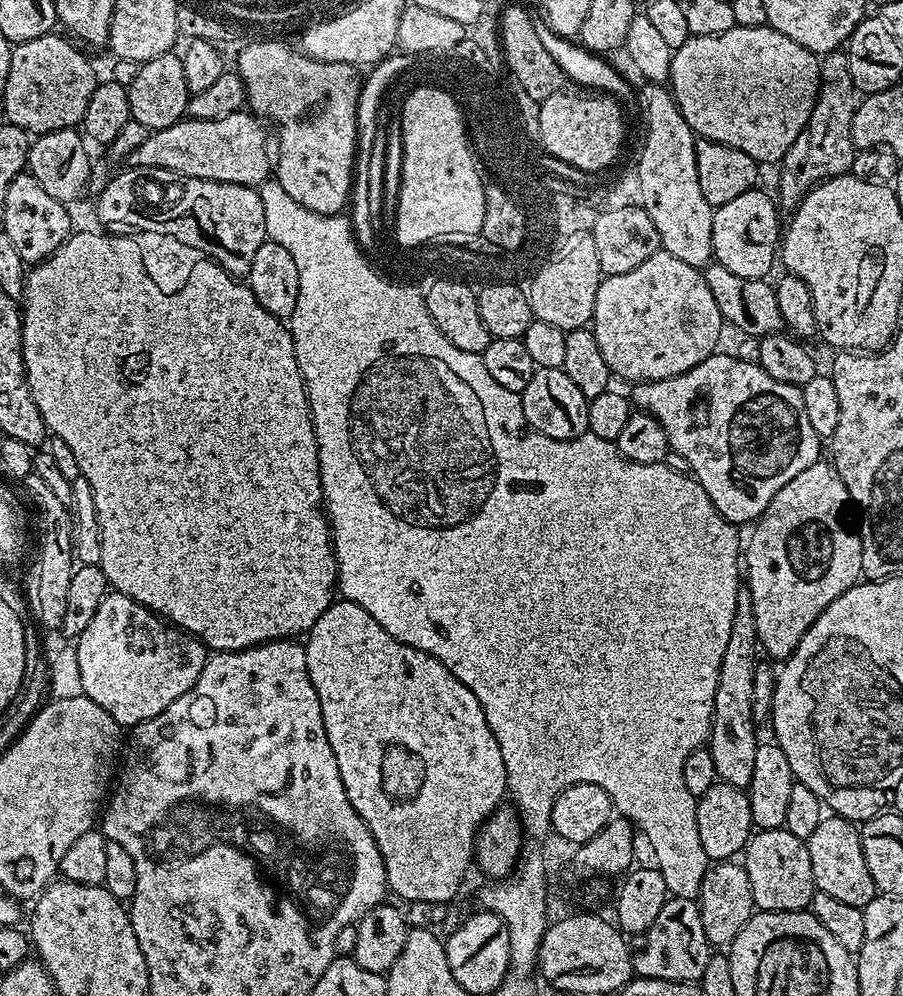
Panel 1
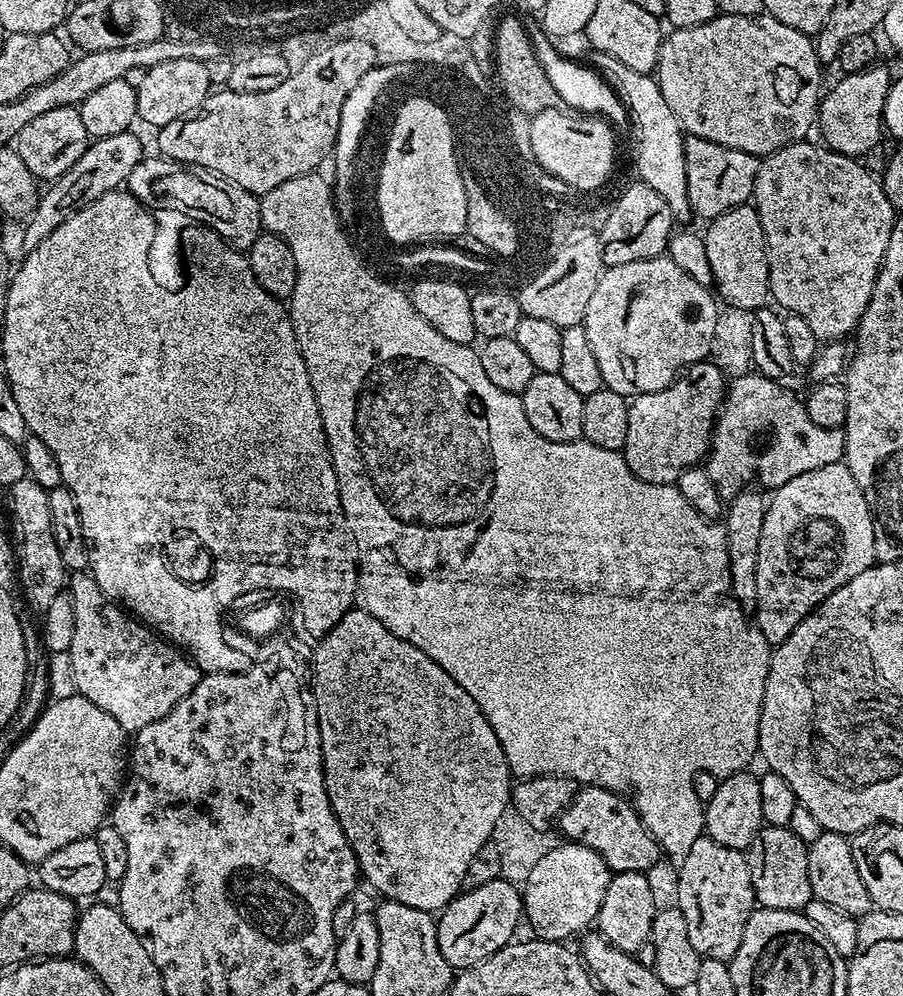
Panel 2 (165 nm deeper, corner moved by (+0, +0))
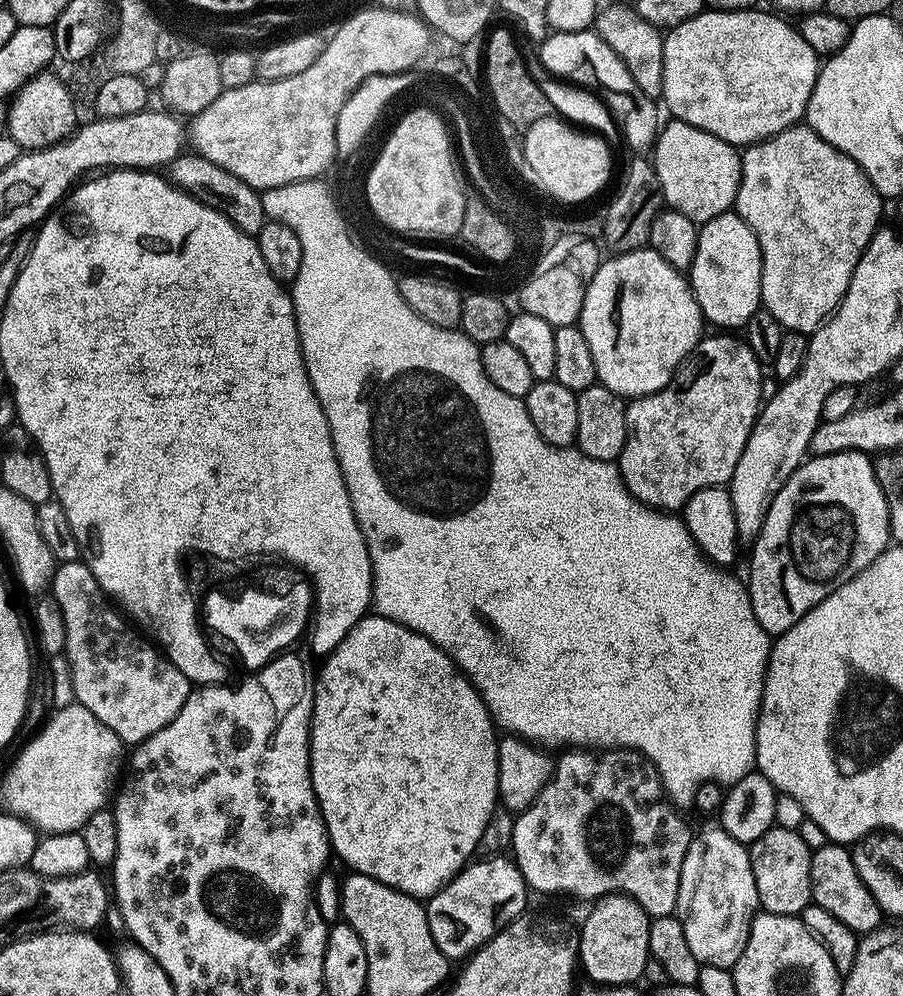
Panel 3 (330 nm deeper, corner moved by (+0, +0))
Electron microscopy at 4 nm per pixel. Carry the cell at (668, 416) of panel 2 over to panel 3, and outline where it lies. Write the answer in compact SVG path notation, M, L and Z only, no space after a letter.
M716 334L720 336L705 335L696 344L696 349L689 354L683 362L681 362L676 373L672 375L672 382L662 390L652 392L649 396L637 396L627 405L628 413L626 414L626 442L622 446L622 454L618 461L618 467L624 485L630 490L630 494L634 494L634 498L638 498L643 504L647 504L649 508L659 508L661 510L680 510L683 509L687 500L695 494L696 491L714 486L727 485L733 476L734 466L737 465L738 458L741 457L742 450L748 441L748 436L755 424L755 418L762 406L762 395L760 396L760 380L762 378L760 371L762 365L757 359L748 344L730 337L730 334Z

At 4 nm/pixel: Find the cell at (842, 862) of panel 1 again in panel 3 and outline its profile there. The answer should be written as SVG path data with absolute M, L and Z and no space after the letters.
M829 842L812 853L812 903L834 914L838 922L850 926L857 934L876 931L882 924L882 913L874 894L866 890L852 861L851 851L845 845Z

